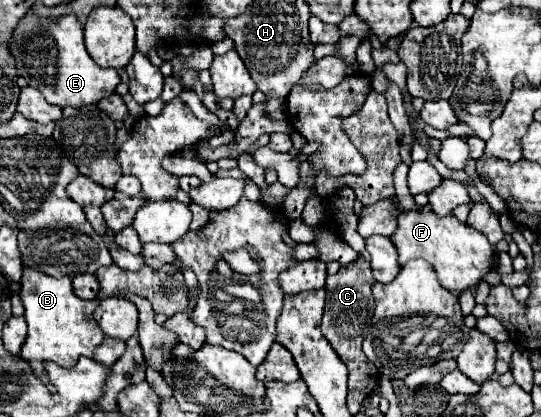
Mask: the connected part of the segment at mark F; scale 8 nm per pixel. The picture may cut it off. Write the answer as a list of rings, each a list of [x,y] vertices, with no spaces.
[[[402,211],[398,215],[398,229],[390,237],[398,249],[400,265],[410,259],[424,257],[436,271],[440,285],[452,293],[462,293],[478,285],[486,273],[490,273],[494,263],[494,251],[490,241],[466,223],[460,223],[454,215],[436,217],[432,211]]]

